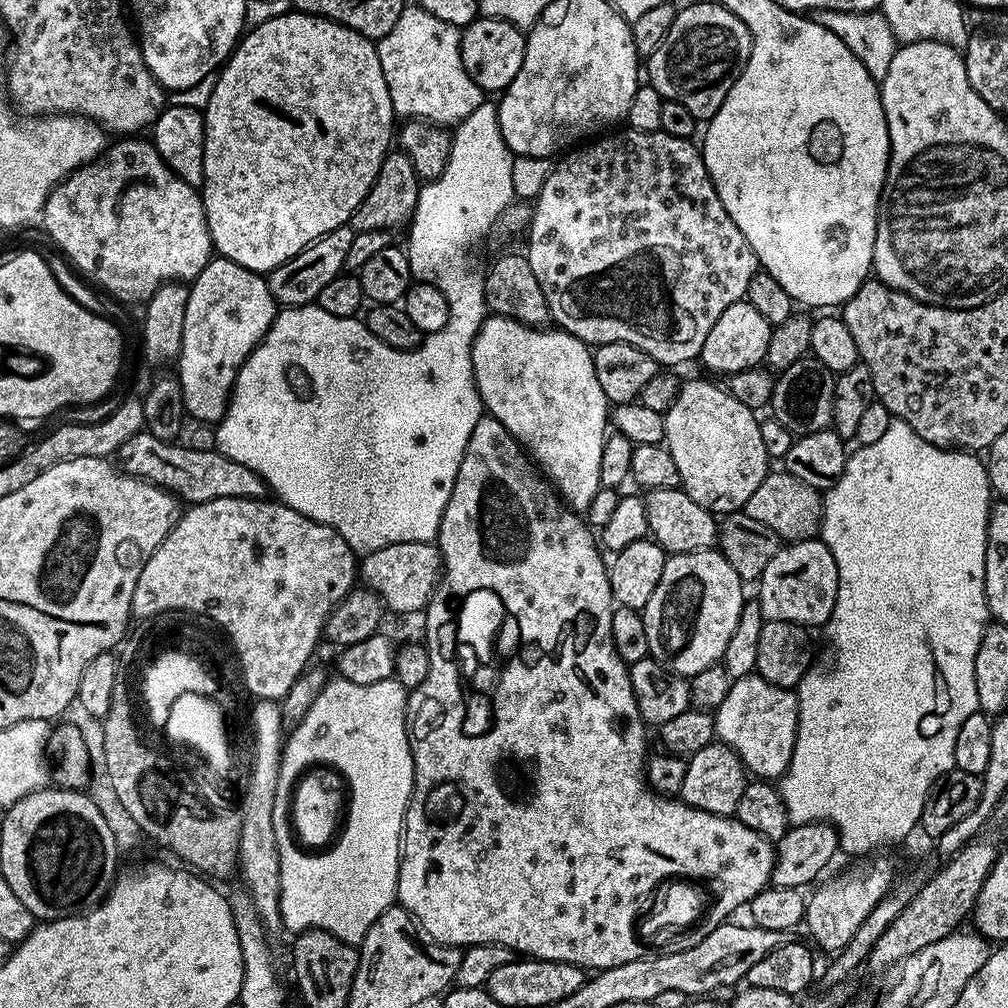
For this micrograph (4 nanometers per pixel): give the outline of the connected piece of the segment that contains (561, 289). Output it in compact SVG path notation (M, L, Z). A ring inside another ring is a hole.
M633 128L623 131L616 132L613 136L601 135L583 146L573 147L567 155L560 158L565 160L555 161L550 178L546 178L546 183L535 198L532 221L526 229L526 255L530 262L530 270L534 278L538 278L538 286L542 286L542 294L548 303L551 319L557 320L555 323L563 331L577 336L585 344L629 344L650 354L650 358L654 358L660 366L684 364L687 360L695 361L706 342L706 334L710 334L710 326L718 322L722 310L747 297L750 278L754 278L758 271L758 261L742 230L734 226L734 218L726 214L726 206L722 206L722 198L718 198L718 190L714 190L714 182L706 170L701 149L697 145L695 148L692 140L674 138L661 131L639 132Z

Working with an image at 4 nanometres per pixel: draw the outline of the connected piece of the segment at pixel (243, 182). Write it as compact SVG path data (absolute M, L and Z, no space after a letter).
M289 10L278 18L262 22L237 43L231 56L219 69L214 80L214 94L210 94L210 102L202 111L204 113L202 195L212 247L230 262L238 262L238 266L246 266L246 270L261 274L272 272L318 238L330 234L330 230L349 223L362 198L366 198L384 157L394 144L394 124L392 128L394 113L390 102L390 90L382 74L382 62L378 62L375 43L358 34L358 30L350 30L345 24L339 24L337 20L295 10Z

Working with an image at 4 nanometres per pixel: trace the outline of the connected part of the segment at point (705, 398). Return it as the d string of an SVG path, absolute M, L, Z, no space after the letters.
M706 380L683 383L665 412L664 437L665 447L678 467L680 485L684 492L713 515L725 516L741 511L769 474L772 459L766 454L766 446L763 445L757 413L734 398L721 385L718 387Z

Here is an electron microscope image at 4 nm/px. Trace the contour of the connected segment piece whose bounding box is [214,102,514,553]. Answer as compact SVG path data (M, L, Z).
M492 102L480 104L478 110L474 110L474 114L470 114L455 125L451 137L450 158L442 174L438 178L427 181L420 189L416 209L412 215L410 227L407 229L409 230L408 244L406 243L413 277L425 284L436 284L438 290L446 294L450 306L450 318L446 326L442 326L442 330L437 332L427 333L417 348L391 348L386 346L386 342L370 334L368 325L363 319L350 316L338 318L334 314L326 314L326 310L322 310L315 302L299 304L297 308L281 307L276 313L270 330L262 338L262 342L249 354L248 360L241 366L236 385L232 388L232 396L228 400L228 409L224 411L224 416L215 425L216 441L214 444L222 455L226 458L234 458L234 462L242 462L242 466L250 466L250 470L254 470L268 483L269 493L279 503L293 508L295 512L306 518L318 521L319 524L330 526L354 550L364 548L365 553L382 550L382 546L394 546L398 542L435 541L440 532L446 502L450 502L450 494L458 478L458 466L462 466L462 458L466 454L466 442L470 442L470 434L474 434L474 426L478 426L482 415L480 395L476 389L472 369L472 343L482 322L489 315L489 311L484 301L484 272L481 269L472 268L471 252L472 248L479 246L480 239L491 230L492 224L494 228L505 208L513 203L510 166L514 153L508 149L502 138L496 104Z

